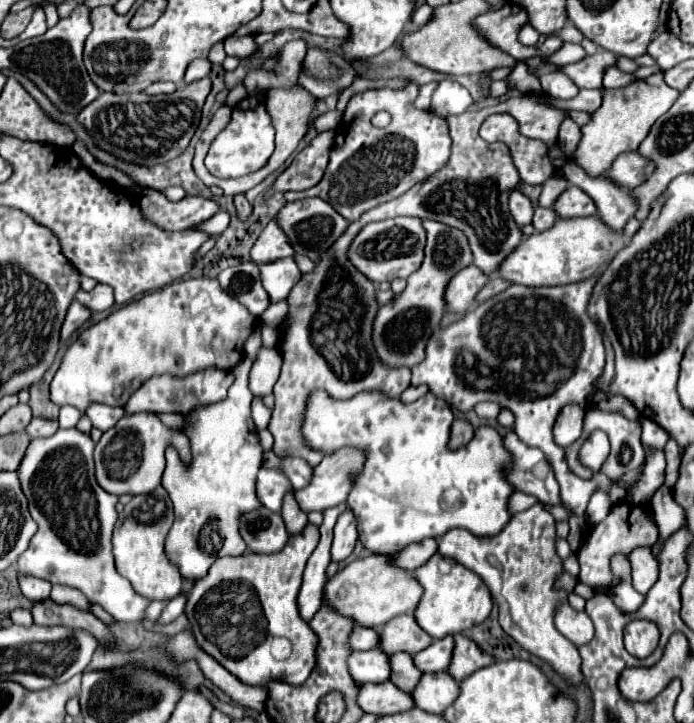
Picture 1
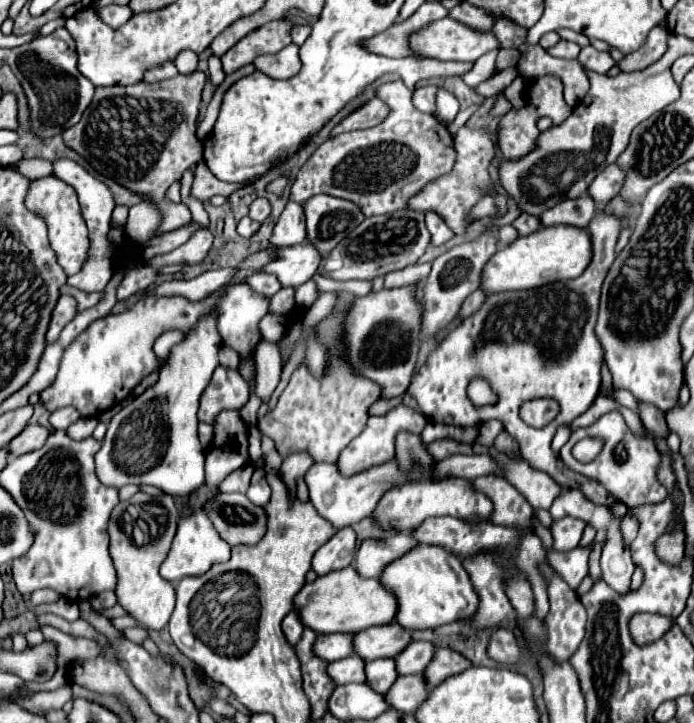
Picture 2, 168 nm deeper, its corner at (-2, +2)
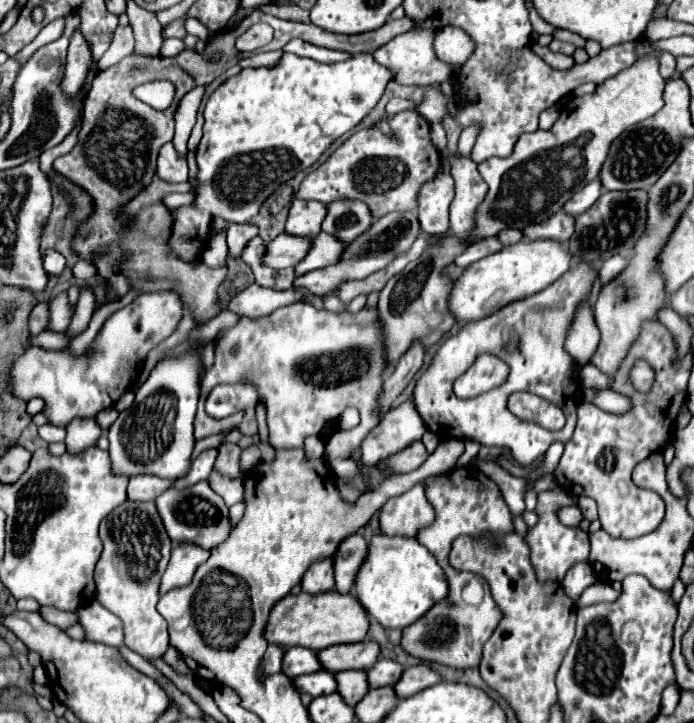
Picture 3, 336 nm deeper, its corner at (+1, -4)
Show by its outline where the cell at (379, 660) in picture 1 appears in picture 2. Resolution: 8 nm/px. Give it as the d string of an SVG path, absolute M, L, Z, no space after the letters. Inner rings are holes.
M357 655L343 657L339 661L333 661L327 665L327 675L335 685L345 685L345 683L361 683L365 681L365 671L363 671L365 661Z

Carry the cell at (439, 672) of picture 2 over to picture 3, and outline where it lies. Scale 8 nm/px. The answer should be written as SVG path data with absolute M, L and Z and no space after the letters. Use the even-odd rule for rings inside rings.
M418 665L418 667L404 669L404 675L394 685L394 689L396 689L398 699L406 699L406 697L412 697L412 695L424 691L426 687L440 683L440 681L442 681L442 675L438 671L430 669L428 665Z

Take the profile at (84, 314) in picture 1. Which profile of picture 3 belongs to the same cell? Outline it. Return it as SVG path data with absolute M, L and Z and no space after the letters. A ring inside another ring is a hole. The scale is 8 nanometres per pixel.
M40 301L32 315L30 315L30 333L38 335L42 331L48 329L48 321L50 321L50 309L48 309L48 301Z

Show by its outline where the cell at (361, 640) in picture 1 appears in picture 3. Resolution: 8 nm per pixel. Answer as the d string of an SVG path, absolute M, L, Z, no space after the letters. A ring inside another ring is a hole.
M292 647L284 657L284 673L288 673L288 677L292 679L306 673L316 673L320 669L322 663L318 659L318 651L312 651L308 647Z

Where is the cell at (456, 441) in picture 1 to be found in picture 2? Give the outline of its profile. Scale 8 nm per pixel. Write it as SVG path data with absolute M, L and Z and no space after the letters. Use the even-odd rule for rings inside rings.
M453 439L433 441L433 443L427 445L427 449L431 451L431 457L437 459L437 461L441 461L441 459L445 459L445 457L449 457L449 455L455 455L455 453L463 453L463 455L473 453L473 449L471 449L469 445L457 443L457 441L453 441Z

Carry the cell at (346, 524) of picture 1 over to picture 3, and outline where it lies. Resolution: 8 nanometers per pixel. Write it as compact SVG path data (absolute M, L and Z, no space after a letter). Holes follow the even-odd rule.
M334 557L314 561L302 577L302 591L304 593L322 593L334 587Z

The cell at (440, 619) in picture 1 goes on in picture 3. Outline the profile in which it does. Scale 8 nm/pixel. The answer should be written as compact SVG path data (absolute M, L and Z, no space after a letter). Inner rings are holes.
M386 535L372 537L370 553L356 577L356 597L368 609L368 615L382 627L406 629L422 619L436 603L448 599L448 595L444 569L416 539L388 539Z

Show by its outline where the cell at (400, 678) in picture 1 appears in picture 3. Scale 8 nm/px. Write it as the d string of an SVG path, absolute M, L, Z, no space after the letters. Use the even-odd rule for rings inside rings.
M340 671L336 673L336 679L340 683L340 695L344 695L344 699L352 703L352 707L360 703L360 699L370 691L370 681L366 671Z

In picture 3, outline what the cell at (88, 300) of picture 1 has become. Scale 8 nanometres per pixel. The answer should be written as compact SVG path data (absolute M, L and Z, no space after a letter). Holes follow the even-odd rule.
M58 293L50 301L50 331L66 331L74 317L74 305L70 305L66 293Z

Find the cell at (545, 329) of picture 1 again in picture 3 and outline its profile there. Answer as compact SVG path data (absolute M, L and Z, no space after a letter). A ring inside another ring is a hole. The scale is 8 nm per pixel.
M580 261L564 277L560 277L560 281L546 287L544 291L508 303L498 313L486 319L468 321L456 335L448 337L446 343L434 355L430 367L418 379L412 395L416 411L420 413L428 429L440 441L472 439L480 445L508 449L512 457L524 467L530 465L534 459L542 457L554 441L568 441L576 427L576 407L580 403L576 393L580 391L580 387L572 387L572 415L566 413L566 425L554 433L540 425L524 423L522 419L508 411L506 403L512 393L528 391L564 409L568 397L564 387L552 387L552 369L568 369L568 351L564 349L566 335L572 327L578 305L586 301L588 295L592 293L594 281L598 281L598 269L592 267L590 263ZM482 353L492 353L500 357L510 367L508 379L500 387L494 387L484 395L478 395L474 399L458 399L452 391L454 381L462 375L462 371L468 371L472 361L476 361L476 357Z

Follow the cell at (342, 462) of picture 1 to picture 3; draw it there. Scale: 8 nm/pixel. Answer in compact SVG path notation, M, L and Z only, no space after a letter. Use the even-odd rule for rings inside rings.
M410 401L390 409L380 427L374 427L360 445L360 459L366 467L374 467L380 461L404 451L412 441L418 441L426 433L424 421L416 415L416 407Z

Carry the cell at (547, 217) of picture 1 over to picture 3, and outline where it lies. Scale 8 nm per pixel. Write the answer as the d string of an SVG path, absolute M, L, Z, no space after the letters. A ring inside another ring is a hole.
M504 229L498 233L498 239L504 243L504 245L512 245L512 243L518 243L522 241L524 233L520 229Z

